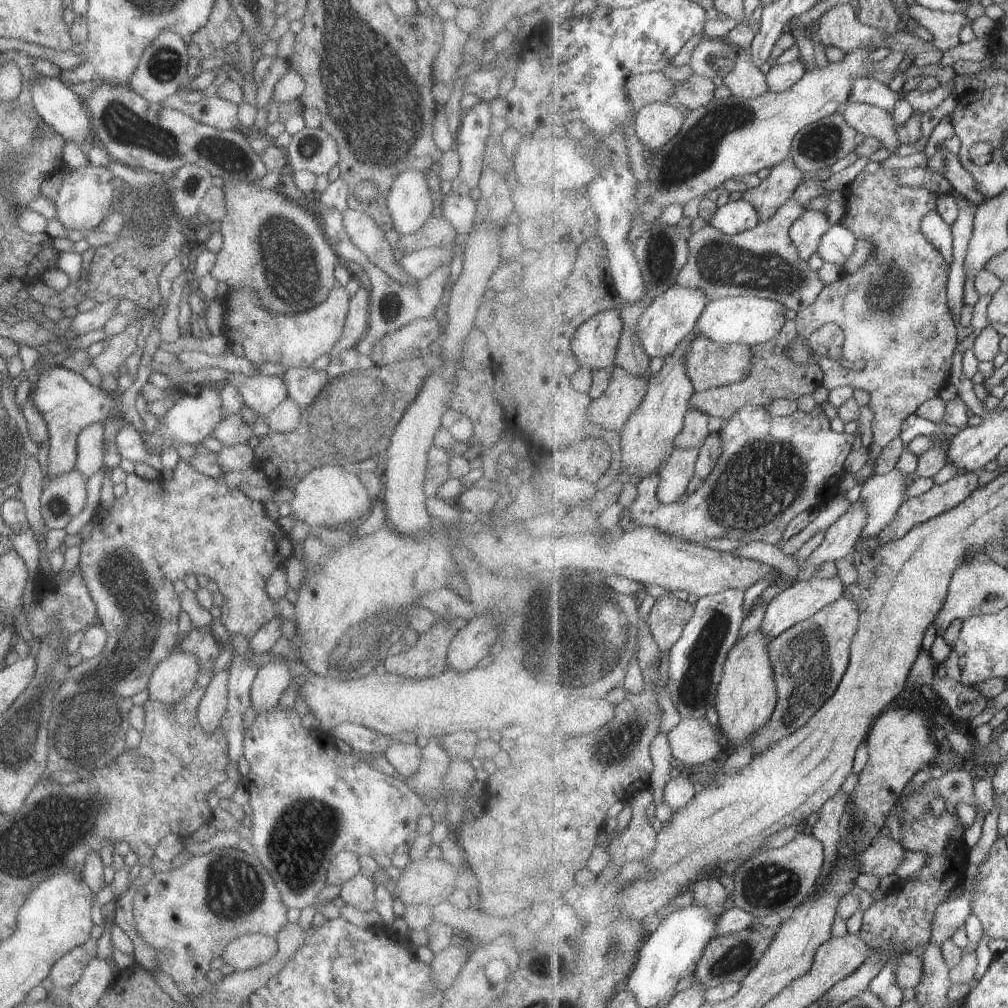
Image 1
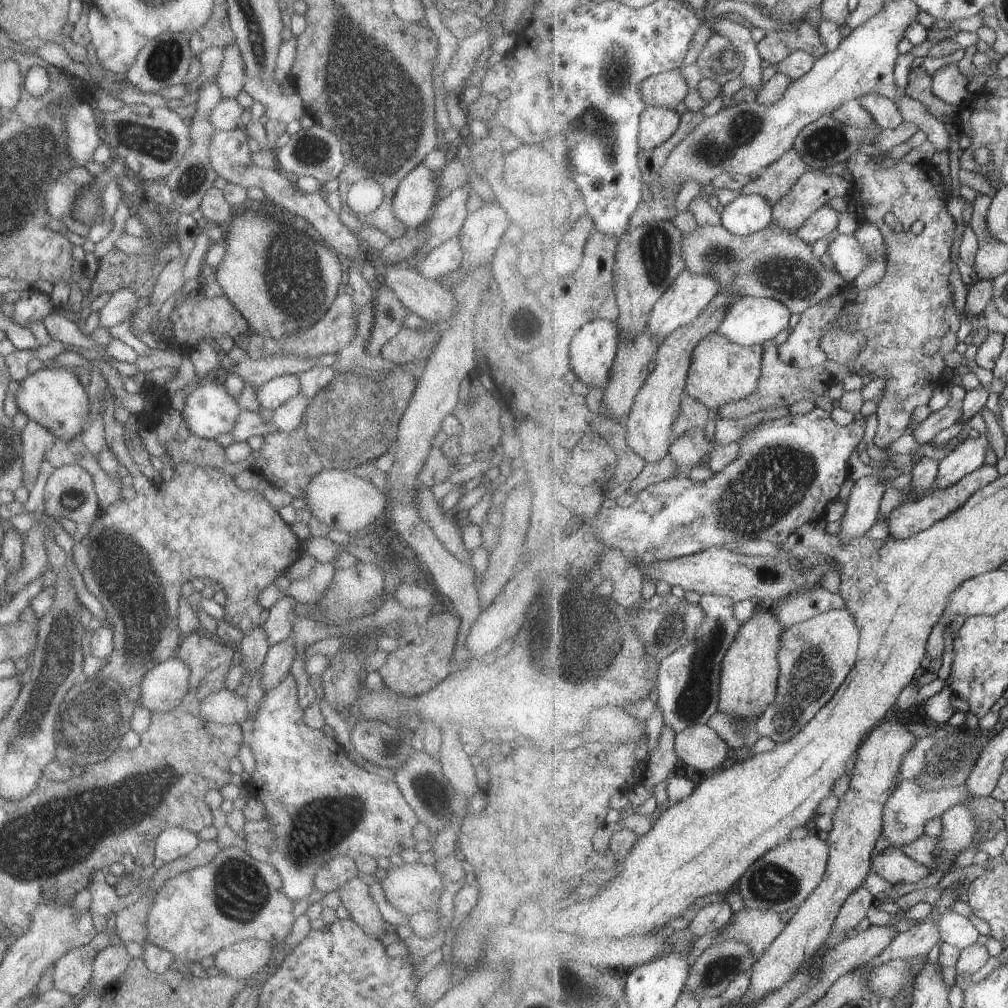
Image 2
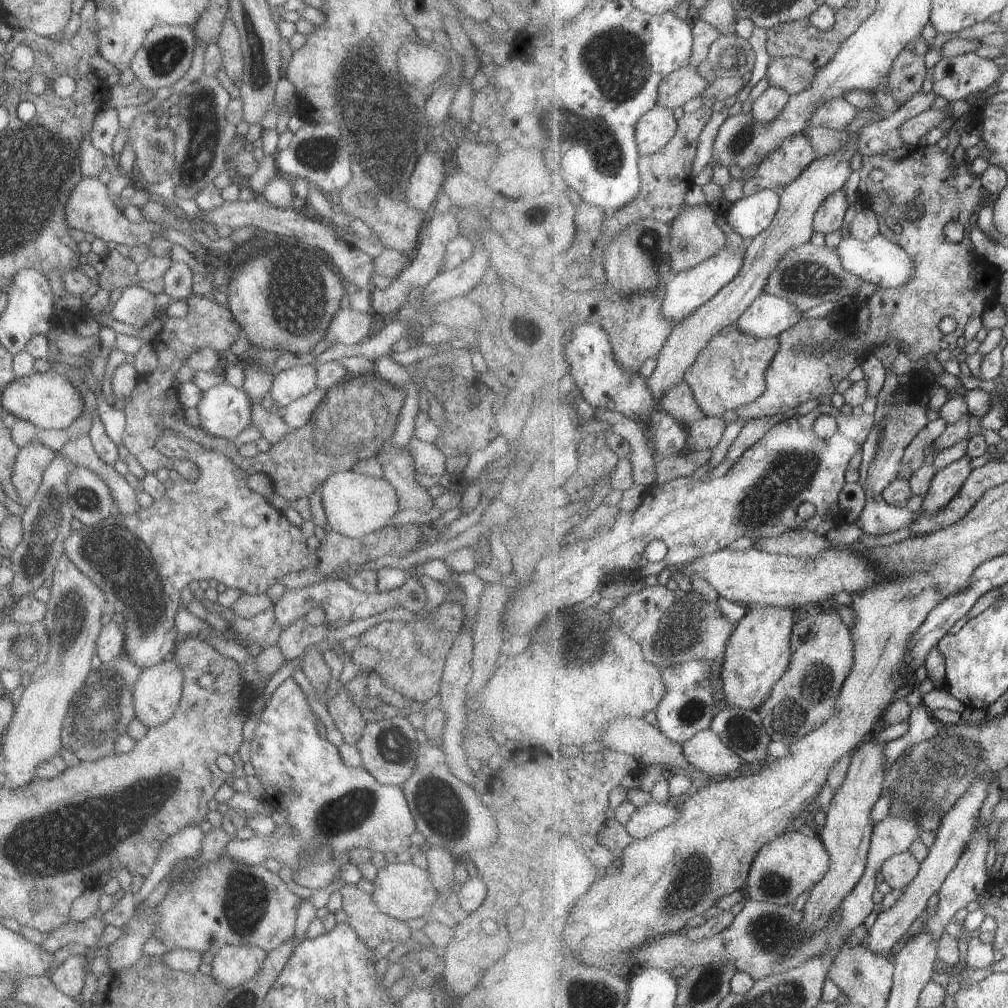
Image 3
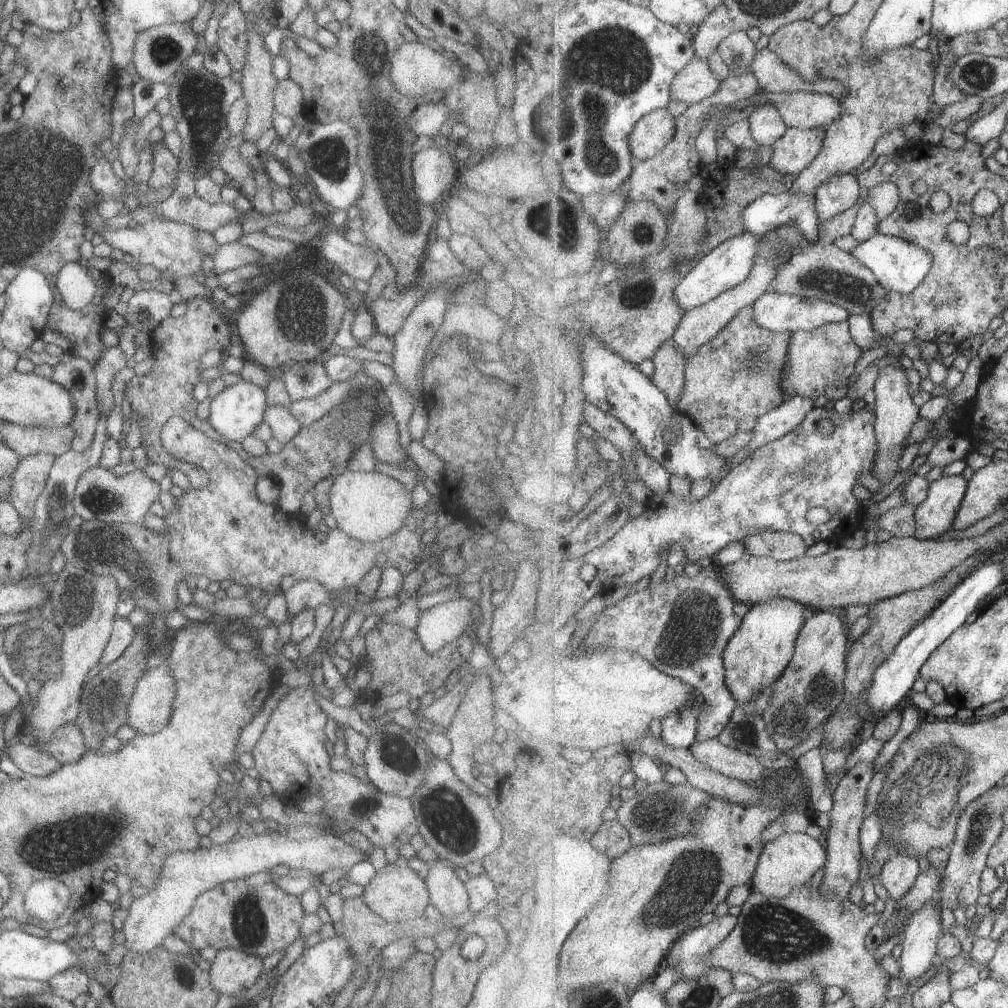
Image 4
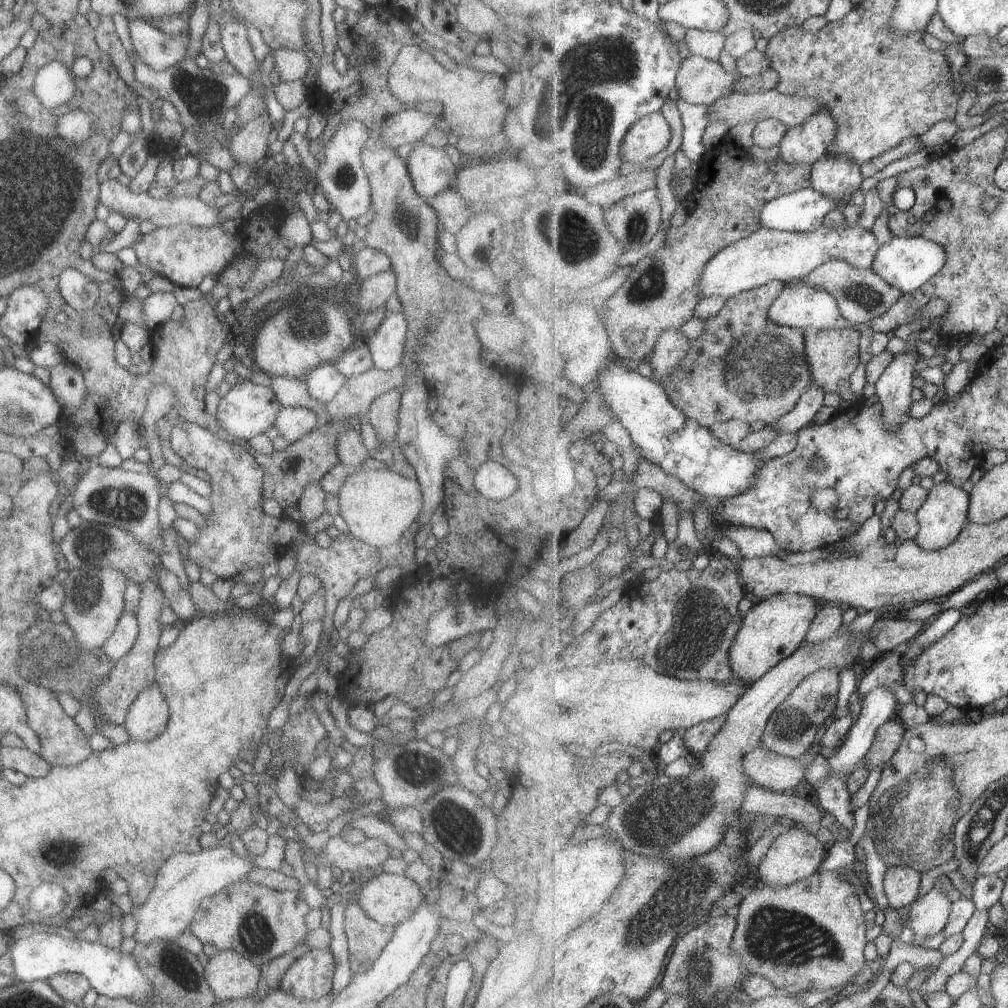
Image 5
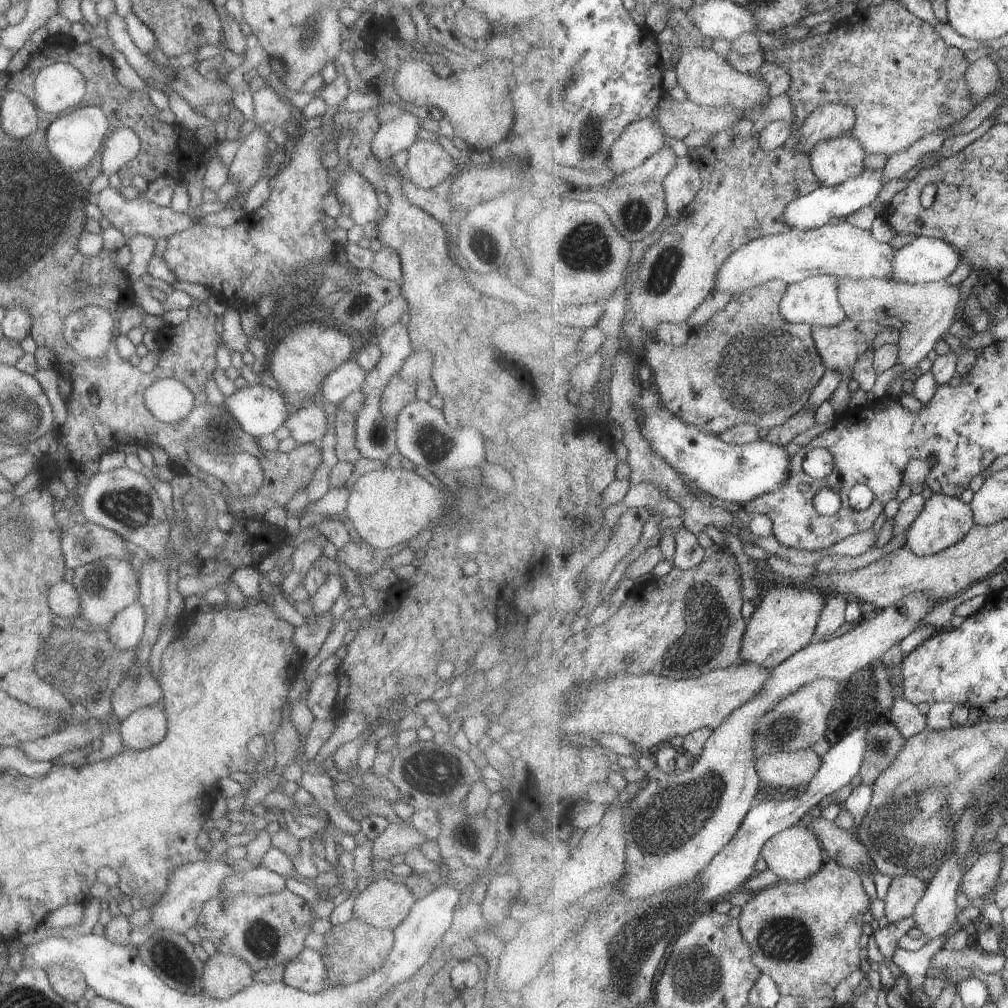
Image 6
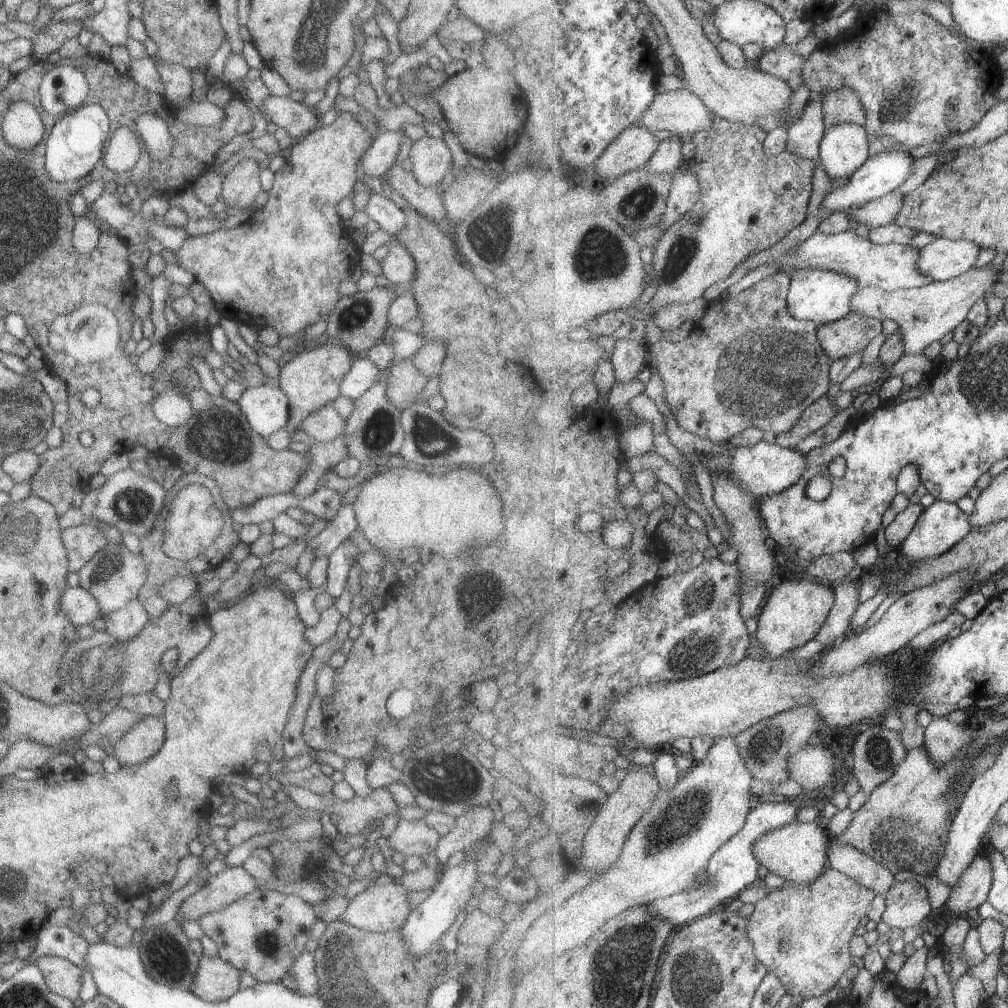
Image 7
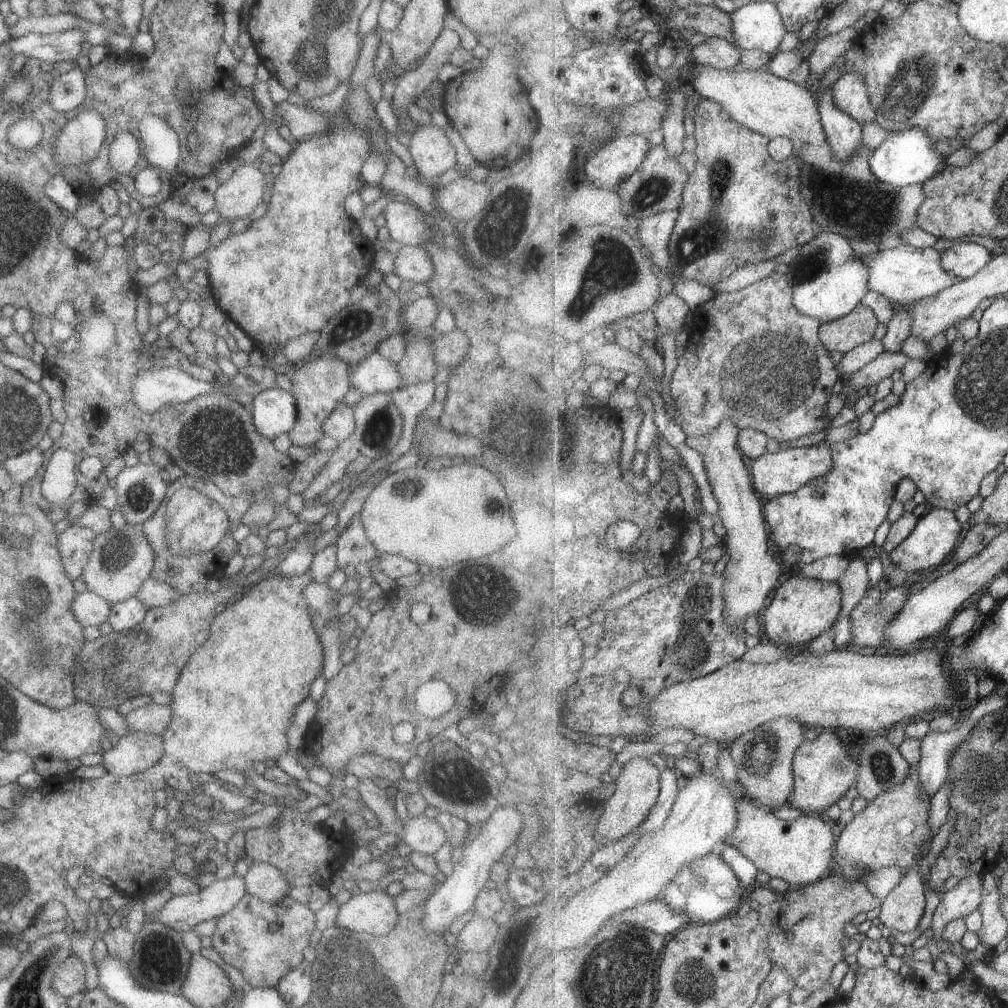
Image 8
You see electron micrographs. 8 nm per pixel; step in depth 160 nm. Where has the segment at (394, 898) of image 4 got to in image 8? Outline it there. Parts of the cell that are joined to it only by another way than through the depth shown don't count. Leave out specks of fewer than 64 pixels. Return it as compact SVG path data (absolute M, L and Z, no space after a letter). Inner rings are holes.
M379 890L353 895L338 906L334 925L356 933L387 934L398 919L393 903L392 896Z

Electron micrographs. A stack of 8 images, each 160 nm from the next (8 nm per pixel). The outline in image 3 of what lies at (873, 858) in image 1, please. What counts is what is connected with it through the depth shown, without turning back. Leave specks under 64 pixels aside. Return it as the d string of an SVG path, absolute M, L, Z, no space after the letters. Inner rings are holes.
M906 851L891 856L882 865L881 874L891 888L898 890L907 889L911 882L915 881L920 872L919 860L910 852Z

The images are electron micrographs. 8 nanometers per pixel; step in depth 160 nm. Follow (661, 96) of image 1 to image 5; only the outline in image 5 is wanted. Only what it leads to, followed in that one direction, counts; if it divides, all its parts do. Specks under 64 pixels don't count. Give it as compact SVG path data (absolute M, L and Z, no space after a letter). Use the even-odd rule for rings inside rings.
M690 54L682 62L675 87L679 97L687 102L710 107L720 98L735 93L739 77L727 72L715 59Z

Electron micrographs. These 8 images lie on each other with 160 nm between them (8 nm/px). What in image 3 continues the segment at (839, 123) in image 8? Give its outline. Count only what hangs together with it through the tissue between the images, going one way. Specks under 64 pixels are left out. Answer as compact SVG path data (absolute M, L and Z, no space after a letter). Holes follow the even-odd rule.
M843 190L835 192L833 196L827 198L823 202L823 206L817 210L817 214L814 219L814 230L823 235L840 230L843 226L843 220L845 220L845 214L847 214L847 208L849 208L849 202L847 202L847 194Z

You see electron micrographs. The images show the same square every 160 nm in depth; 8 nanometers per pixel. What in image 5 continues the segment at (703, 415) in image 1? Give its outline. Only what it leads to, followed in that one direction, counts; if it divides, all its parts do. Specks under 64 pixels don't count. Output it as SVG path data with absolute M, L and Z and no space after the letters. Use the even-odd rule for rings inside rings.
M667 329L661 333L652 355L651 378L663 382L679 366L690 349L692 340L681 329Z

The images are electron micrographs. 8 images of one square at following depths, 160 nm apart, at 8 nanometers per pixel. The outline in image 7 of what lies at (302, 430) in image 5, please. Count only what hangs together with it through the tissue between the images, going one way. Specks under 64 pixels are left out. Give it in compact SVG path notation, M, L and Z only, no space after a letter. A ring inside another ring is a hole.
M326 403L319 410L309 413L298 428L315 442L324 443L341 435L346 421L335 412L332 403Z

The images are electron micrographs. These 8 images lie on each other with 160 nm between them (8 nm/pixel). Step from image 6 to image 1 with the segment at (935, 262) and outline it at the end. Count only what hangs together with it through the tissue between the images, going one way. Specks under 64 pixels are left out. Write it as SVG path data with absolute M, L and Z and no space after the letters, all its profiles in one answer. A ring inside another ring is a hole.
M833 225L821 239L817 253L826 262L842 266L854 254L857 241L858 238L846 226Z

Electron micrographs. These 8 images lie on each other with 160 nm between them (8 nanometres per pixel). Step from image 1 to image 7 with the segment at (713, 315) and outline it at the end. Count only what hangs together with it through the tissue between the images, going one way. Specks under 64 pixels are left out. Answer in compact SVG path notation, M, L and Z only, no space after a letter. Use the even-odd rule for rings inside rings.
M819 267L797 269L791 272L792 283L788 294L790 313L798 319L816 322L819 325L829 324L845 318L853 311L852 296L860 290L860 284L851 275L839 274Z

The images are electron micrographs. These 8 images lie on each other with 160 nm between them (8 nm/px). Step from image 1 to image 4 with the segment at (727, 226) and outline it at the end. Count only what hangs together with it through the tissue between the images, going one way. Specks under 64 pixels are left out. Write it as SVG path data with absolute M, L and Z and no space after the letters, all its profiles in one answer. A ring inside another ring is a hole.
M787 191L780 195L764 194L744 210L744 222L747 231L760 237L779 227L796 225L804 239L817 242L820 238L820 218L814 193L798 195Z

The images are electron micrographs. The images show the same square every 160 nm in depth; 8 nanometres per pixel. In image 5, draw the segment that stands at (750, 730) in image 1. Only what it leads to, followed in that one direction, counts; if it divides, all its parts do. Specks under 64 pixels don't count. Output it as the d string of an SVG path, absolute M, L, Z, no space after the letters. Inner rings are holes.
M777 593L752 606L730 650L734 676L745 684L754 684L774 666L795 654L805 644L820 606L819 600L812 596L797 593Z

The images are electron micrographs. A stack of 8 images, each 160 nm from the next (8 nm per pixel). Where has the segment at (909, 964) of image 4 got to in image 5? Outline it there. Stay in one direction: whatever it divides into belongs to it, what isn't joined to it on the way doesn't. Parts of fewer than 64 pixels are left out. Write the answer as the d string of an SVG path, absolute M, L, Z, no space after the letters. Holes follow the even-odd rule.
M933 886L909 908L907 926L913 930L913 945L942 933L950 921L952 906L947 890Z

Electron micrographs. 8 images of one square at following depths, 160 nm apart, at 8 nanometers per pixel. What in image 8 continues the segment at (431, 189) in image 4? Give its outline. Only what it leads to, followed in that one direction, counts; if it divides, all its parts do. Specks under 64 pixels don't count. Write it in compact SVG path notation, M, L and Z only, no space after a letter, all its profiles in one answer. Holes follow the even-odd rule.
M432 124L418 126L416 131L409 135L407 144L410 154L410 164L419 172L419 176L424 178L425 182L434 186L434 180L442 172L449 168L458 168L455 161L455 148L449 143L449 139L445 137L445 131L441 127Z

